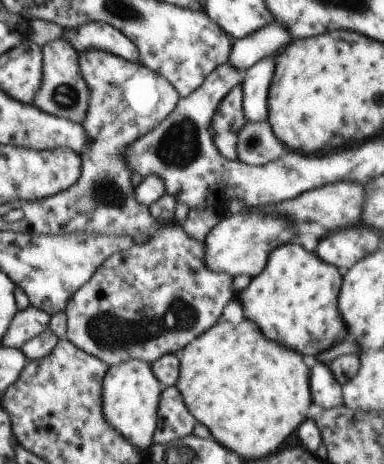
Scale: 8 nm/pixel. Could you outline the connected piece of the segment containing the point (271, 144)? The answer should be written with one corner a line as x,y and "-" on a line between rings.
268,121
248,122
238,134
237,160
252,166
264,166
278,160
287,151

